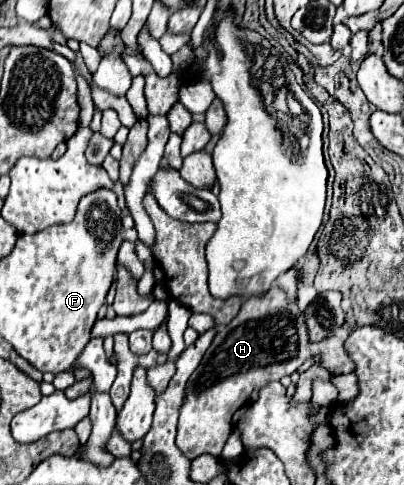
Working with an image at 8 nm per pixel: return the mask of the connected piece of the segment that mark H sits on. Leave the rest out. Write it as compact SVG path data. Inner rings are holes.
M279 287L269 289L261 297L249 297L237 317L221 327L187 381L185 401L179 411L177 447L187 459L201 453L219 455L229 433L233 431L233 413L237 413L249 399L255 387L279 381L283 375L297 371L311 355L319 353L317 345L307 341L307 327L297 303L287 303Z

